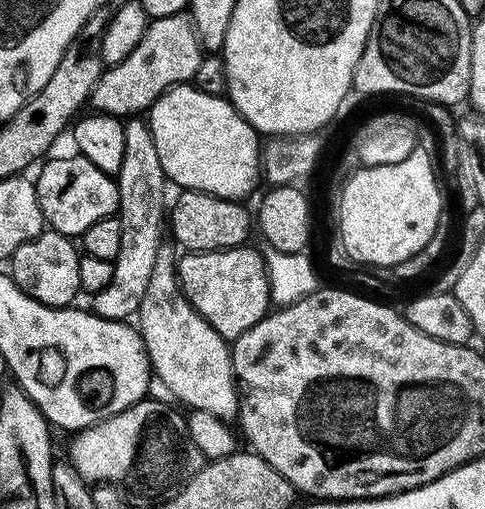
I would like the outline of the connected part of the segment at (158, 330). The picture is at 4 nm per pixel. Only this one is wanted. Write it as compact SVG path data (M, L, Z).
M162 247L158 254L155 272L151 276L150 288L143 298L139 313L139 331L145 340L145 349L149 351L149 363L158 381L169 387L169 392L177 400L182 400L194 412L205 411L224 422L238 419L241 411L241 398L237 391L237 377L233 374L233 353L230 341L223 339L220 334L210 326L199 312L185 299L181 290L181 279L177 277L179 260L169 248Z

